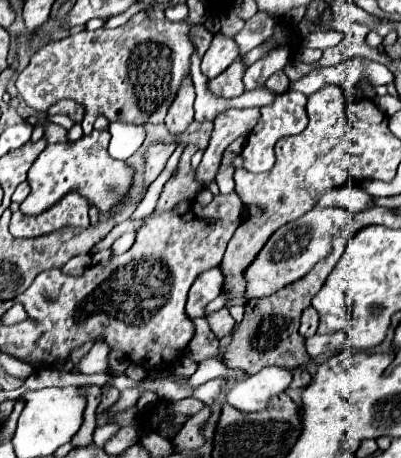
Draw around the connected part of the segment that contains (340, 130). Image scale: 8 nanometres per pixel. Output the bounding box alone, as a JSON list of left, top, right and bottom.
[221,87,349,305]

